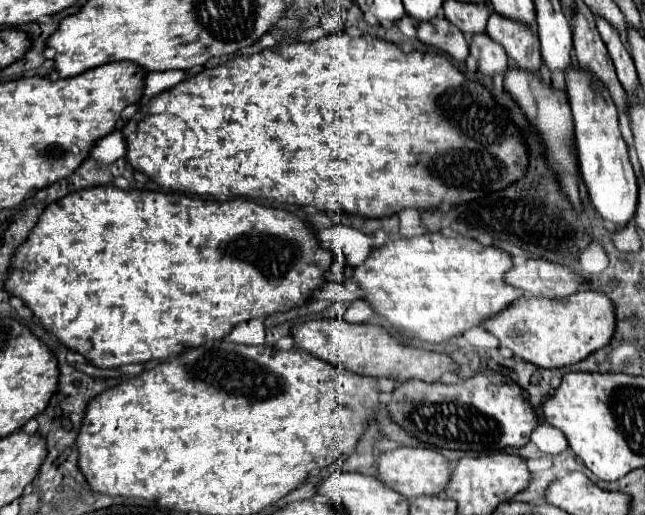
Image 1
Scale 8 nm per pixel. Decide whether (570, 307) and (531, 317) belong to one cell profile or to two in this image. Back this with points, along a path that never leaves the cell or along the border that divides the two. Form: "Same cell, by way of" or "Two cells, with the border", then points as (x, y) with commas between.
Same cell, by way of (552, 316)

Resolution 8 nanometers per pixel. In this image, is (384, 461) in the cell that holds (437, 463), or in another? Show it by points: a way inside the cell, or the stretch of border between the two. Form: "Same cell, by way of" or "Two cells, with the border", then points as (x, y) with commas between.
Same cell, by way of (437, 465)

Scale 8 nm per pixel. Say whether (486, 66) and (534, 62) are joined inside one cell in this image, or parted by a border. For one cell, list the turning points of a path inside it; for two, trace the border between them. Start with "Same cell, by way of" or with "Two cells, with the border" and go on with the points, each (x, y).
Two cells, with the border (486, 33), (489, 33), (489, 36), (495, 42), (498, 42), (505, 49), (505, 52), (507, 53), (507, 56), (510, 60), (510, 65)

